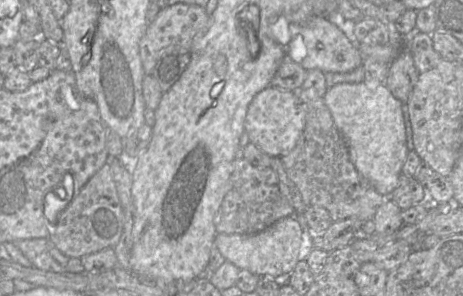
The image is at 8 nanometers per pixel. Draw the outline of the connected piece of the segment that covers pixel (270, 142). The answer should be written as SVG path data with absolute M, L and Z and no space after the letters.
M272 86L257 93L248 106L244 131L250 143L271 157L283 156L294 149L303 133L306 113L298 91L281 90Z

